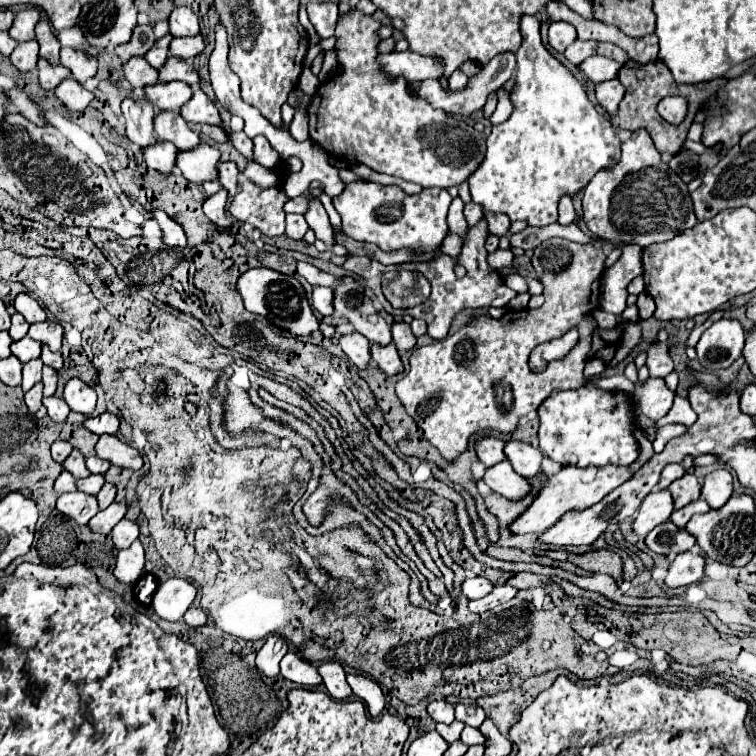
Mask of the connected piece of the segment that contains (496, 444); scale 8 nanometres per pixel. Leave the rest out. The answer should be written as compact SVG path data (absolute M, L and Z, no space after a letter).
M483 438L483 440L479 440L477 446L475 446L479 460L481 460L487 468L491 468L491 466L495 466L497 462L503 462L503 460L505 460L503 448L505 448L505 442L503 442L503 440L497 440L497 438Z

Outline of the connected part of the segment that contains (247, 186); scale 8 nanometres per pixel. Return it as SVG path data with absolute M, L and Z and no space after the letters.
M245 180L239 194L233 198L229 212L237 220L253 224L267 236L279 236L285 232L285 202L287 196L283 194L281 180L271 188L257 188L253 182Z

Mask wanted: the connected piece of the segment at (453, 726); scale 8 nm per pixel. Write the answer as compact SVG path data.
M455 720L455 722L451 722L451 724L437 724L437 732L443 736L443 740L445 742L455 742L455 740L459 740L459 734L461 734L461 730L463 730L463 722L459 722L459 720Z

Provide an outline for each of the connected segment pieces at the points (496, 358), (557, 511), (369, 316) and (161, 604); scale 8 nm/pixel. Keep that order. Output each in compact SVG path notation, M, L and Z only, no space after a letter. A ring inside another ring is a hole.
M549 238L535 248L535 254L531 258L535 274L543 284L545 304L541 308L525 310L517 318L513 318L511 312L503 314L499 320L489 316L473 316L463 328L447 334L447 338L413 350L409 358L409 374L397 382L395 394L413 422L421 428L425 440L431 442L447 462L455 462L467 450L471 436L479 432L497 430L511 434L517 428L519 420L529 412L535 412L553 390L575 390L583 386L583 366L589 358L591 334L597 328L591 310L599 306L599 286L601 274L605 270L605 258L607 256L603 254L603 250L593 244L575 244L563 238ZM573 328L579 330L579 342L573 346L573 350L565 358L549 362L545 372L531 372L527 364L531 350L547 340L561 338L563 334L567 334L567 330Z
M565 466L559 474L551 476L545 482L537 500L509 526L509 530L515 534L527 534L527 532L541 534L543 530L551 528L555 522L559 522L559 518L563 518L563 514L573 512L573 510L579 512L579 510L589 508L591 504L603 500L607 492L611 492L613 488L617 488L621 482L629 480L631 476L633 476L633 472L627 466L605 466L605 468Z
M341 276L333 290L333 308L339 316L349 320L353 328L363 334L367 340L387 346L391 342L391 328L373 308L371 298L367 298L365 288L357 278Z
M169 578L159 584L151 606L159 618L177 622L183 618L183 614L191 606L195 594L197 594L197 588L189 580Z

